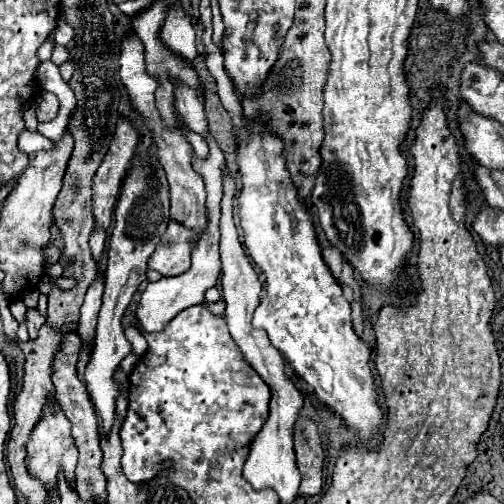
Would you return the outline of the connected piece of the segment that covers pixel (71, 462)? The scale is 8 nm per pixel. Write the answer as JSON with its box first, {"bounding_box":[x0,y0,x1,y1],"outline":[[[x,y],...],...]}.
{"bounding_box":[26,403,78,489],"outline":[[[52,403],[46,405],[42,419],[38,421],[38,425],[34,427],[32,439],[26,445],[28,449],[28,457],[26,457],[26,467],[28,473],[36,479],[40,479],[44,485],[50,485],[52,489],[56,489],[56,481],[58,481],[58,473],[64,473],[68,485],[74,485],[74,471],[76,471],[76,459],[78,459],[78,451],[74,447],[74,439],[70,435],[70,423],[64,417],[64,413],[52,413]]]}

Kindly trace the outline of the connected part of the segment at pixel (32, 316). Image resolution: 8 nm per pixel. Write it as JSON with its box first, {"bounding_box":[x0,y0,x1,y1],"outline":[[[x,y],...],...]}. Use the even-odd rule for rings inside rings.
{"bounding_box":[26,309,44,339],"outline":[[[28,309],[28,315],[26,315],[26,321],[28,321],[28,333],[30,333],[30,339],[36,339],[38,337],[38,329],[44,325],[44,315],[38,313],[38,309]]]}

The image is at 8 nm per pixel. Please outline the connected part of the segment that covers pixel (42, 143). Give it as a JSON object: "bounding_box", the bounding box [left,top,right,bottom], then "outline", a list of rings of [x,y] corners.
{"bounding_box":[18,128,54,155],"outline":[[[26,128],[18,139],[18,146],[25,153],[34,155],[37,151],[52,149],[54,147],[54,142],[51,142],[39,132],[31,131]]]}

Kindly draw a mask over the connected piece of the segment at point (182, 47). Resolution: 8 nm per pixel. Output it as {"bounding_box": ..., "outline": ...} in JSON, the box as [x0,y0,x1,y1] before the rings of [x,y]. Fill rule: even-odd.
{"bounding_box":[160,7,198,61],"outline":[[[168,7],[168,19],[162,25],[160,37],[164,37],[164,45],[168,45],[174,53],[182,55],[188,61],[194,61],[194,57],[198,55],[192,21],[180,7]]]}

